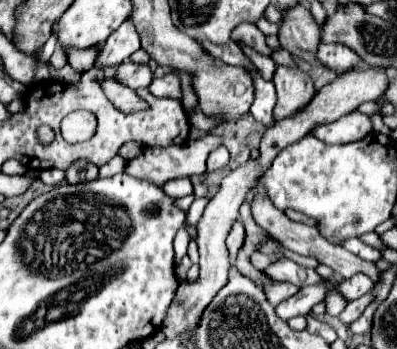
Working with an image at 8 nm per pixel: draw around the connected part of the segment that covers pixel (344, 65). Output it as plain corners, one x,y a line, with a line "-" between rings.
322,42
318,46
318,58
322,64
326,64
334,72
346,72
360,64
358,54
354,54
354,50
342,46
342,44
324,44

